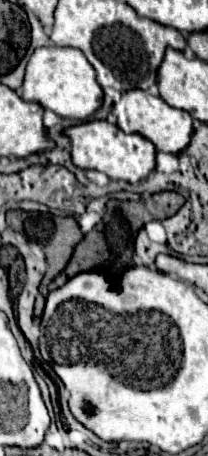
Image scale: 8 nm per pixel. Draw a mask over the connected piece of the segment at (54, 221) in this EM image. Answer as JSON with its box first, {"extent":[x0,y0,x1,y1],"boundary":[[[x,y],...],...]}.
{"extent":[22,212,82,286],"boundary":[[[22,212],[24,234],[38,242],[46,254],[48,270],[44,276],[44,284],[48,286],[68,264],[74,246],[82,240],[82,232],[72,216],[54,216],[54,214],[38,214],[38,212]]]}

